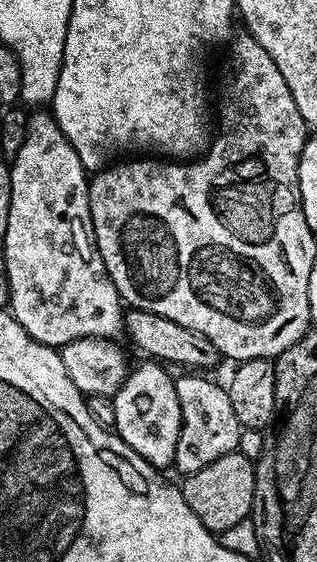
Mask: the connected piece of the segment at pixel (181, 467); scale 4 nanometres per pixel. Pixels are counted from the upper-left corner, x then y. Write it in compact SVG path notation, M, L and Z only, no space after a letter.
M186 372L183 378L174 378L176 400L180 400L180 438L176 440L176 456L173 469L185 476L192 472L200 472L200 468L208 468L212 460L220 460L220 456L233 454L238 449L238 438L243 430L232 412L232 403L225 385L217 386L210 376L201 376L196 372Z

